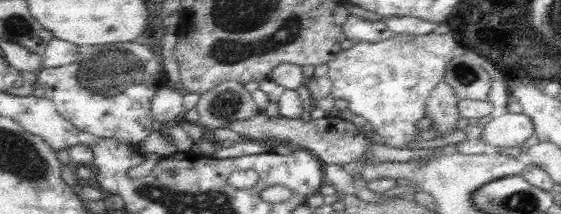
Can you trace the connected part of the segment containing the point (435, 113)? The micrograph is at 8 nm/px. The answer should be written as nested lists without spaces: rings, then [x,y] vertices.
[[[441,81],[426,101],[425,118],[433,120],[432,129],[439,131],[441,136],[456,130],[460,118],[458,98],[451,85]]]

